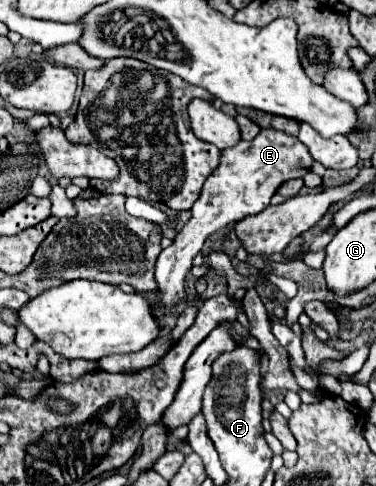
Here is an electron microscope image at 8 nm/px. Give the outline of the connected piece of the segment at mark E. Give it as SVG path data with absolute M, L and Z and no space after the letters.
M262 130L254 140L238 142L236 146L222 150L220 164L206 178L200 198L192 206L192 218L178 232L174 242L160 252L156 260L156 304L166 310L174 310L176 306L180 306L186 296L186 272L190 272L192 260L202 250L204 240L210 234L226 228L228 224L236 224L240 218L264 210L270 204L270 198L278 190L278 186L290 178L302 178L310 170L312 162L314 160L308 154L308 148L298 138L292 138L278 130Z

